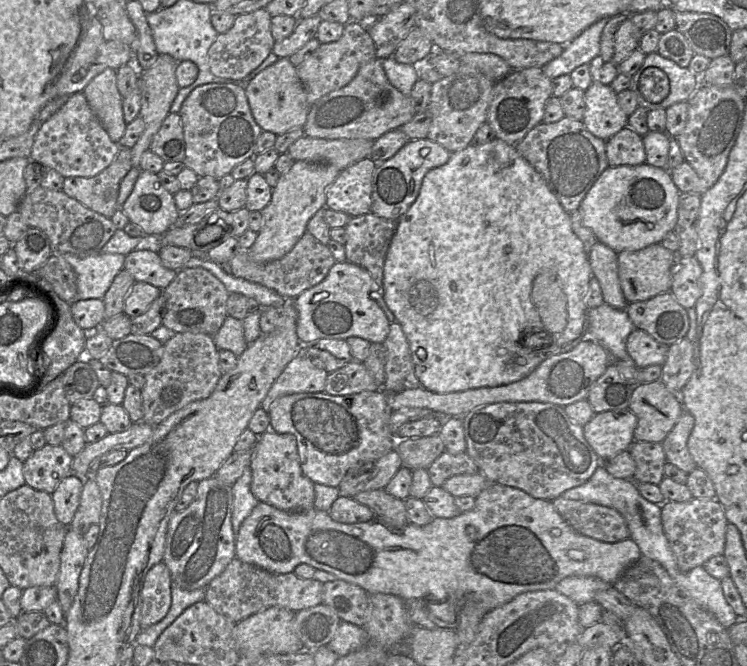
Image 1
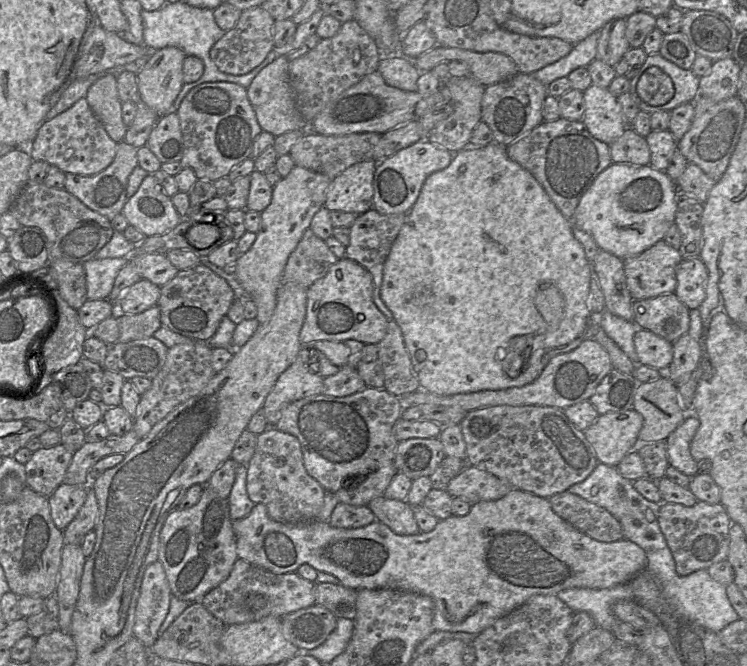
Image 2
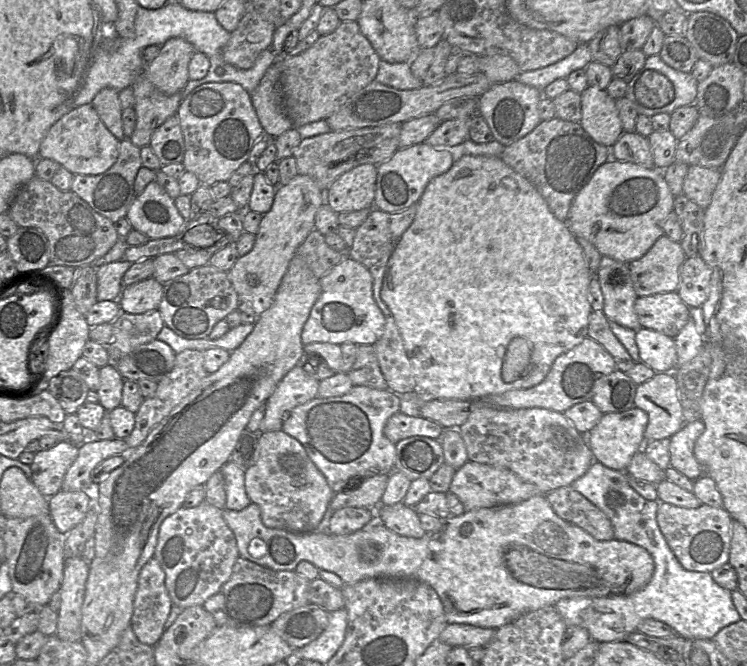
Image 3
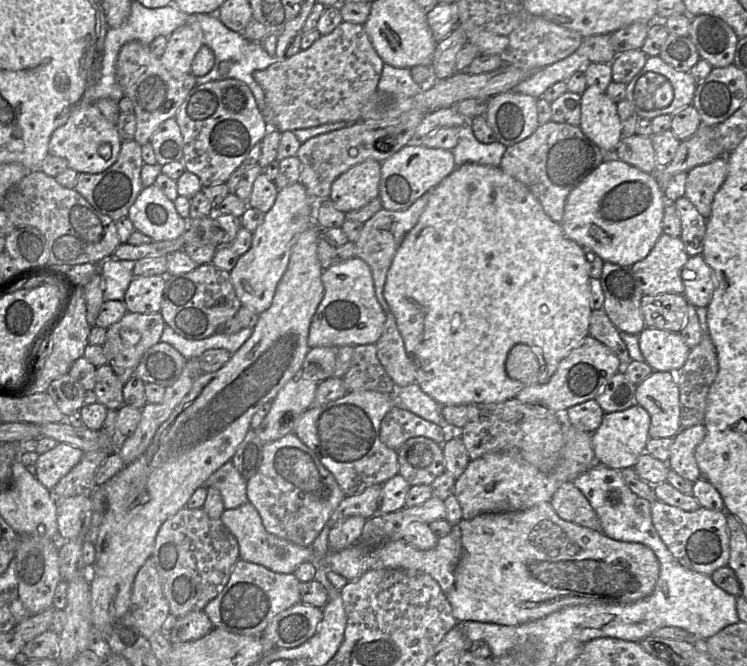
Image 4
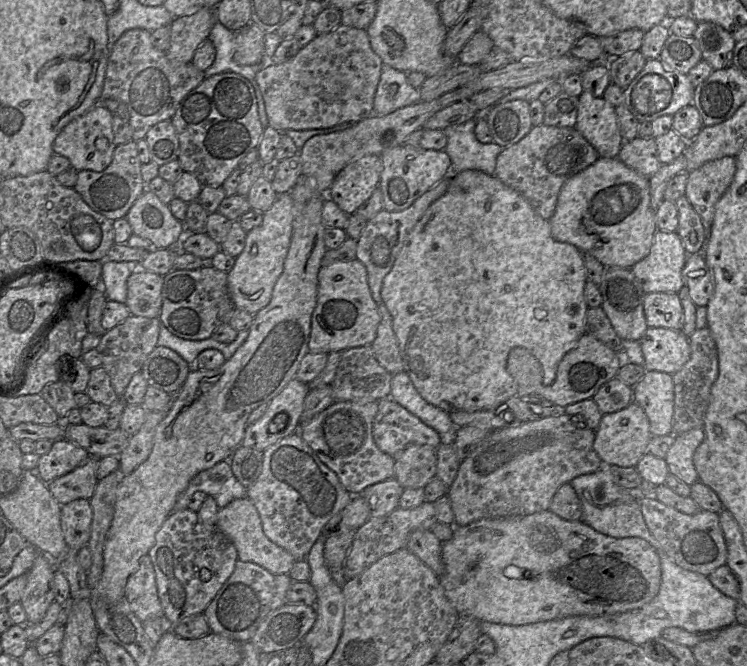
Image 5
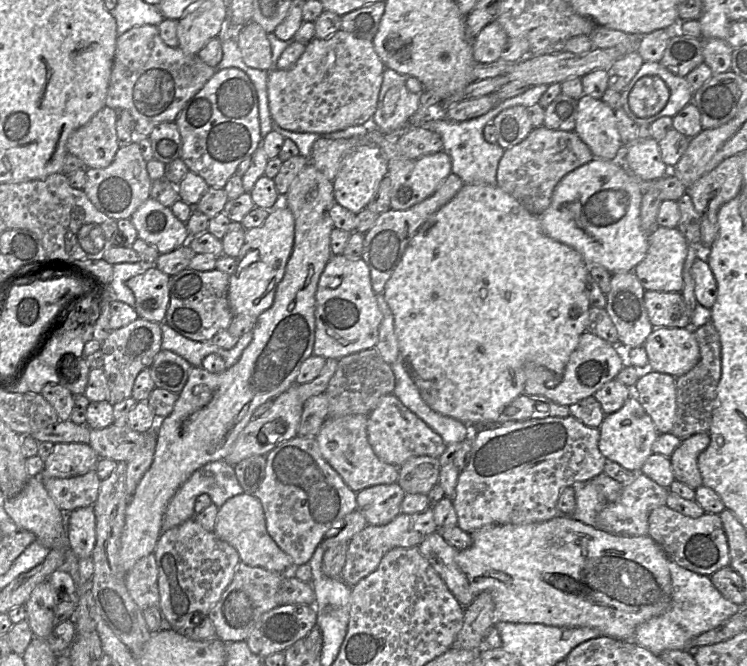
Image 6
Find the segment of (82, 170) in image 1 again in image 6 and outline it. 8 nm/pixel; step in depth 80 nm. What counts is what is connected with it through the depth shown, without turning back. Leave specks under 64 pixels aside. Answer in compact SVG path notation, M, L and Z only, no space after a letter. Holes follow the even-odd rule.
M104 106L90 121L75 130L67 141L68 154L81 159L86 168L105 168L117 150L117 111Z

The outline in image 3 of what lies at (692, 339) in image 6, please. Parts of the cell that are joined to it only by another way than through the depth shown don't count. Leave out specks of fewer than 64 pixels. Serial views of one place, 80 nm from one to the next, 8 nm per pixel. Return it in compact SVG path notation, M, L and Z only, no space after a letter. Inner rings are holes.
M644 327L636 330L636 344L640 362L657 372L674 372L678 357L673 338Z

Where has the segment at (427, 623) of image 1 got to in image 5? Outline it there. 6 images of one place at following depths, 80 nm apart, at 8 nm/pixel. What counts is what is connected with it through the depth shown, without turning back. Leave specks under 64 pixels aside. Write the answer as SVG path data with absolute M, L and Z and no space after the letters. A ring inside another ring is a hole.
M244 497L219 509L216 527L234 544L240 561L255 563L272 574L288 574L296 560L282 547L270 541L263 532L260 515L253 502ZM551 510L522 516L484 518L466 526L454 526L452 539L442 544L442 561L444 572L439 580L459 616L507 625L636 610L658 594L662 575L659 555L646 540L610 537L583 521L562 519Z

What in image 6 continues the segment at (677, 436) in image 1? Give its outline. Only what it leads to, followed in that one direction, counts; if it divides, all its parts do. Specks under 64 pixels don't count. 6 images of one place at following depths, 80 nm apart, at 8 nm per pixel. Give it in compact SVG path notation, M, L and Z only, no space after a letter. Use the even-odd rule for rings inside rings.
M701 432L685 439L670 456L673 474L676 480L693 490L703 485L698 468L698 457L710 444L709 432Z

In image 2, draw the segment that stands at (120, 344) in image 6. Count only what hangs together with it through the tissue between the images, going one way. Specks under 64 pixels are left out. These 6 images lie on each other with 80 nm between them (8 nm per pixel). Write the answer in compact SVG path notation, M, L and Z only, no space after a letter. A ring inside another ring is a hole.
M158 305L136 315L115 313L118 328L118 342L126 343L152 337L162 326L160 320L160 309Z

